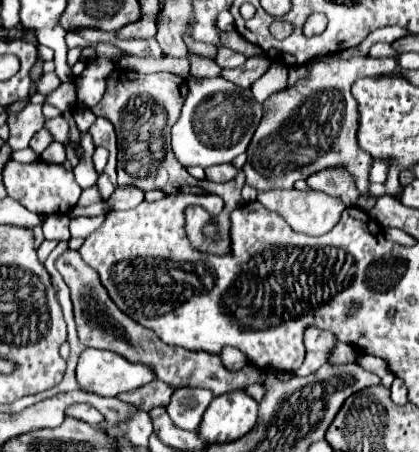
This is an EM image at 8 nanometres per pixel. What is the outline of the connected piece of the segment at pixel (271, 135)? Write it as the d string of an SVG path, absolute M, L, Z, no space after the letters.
M339 54L333 56L319 56L307 62L309 74L301 80L297 80L293 86L287 90L271 94L263 106L265 106L265 116L259 124L259 128L253 134L253 140L247 148L247 162L243 166L243 172L247 174L247 184L257 188L259 192L263 190L273 190L273 188L293 188L297 180L305 180L307 174L315 174L317 170L323 170L327 166L347 166L357 180L359 188L359 200L355 202L357 208L363 208L363 212L371 212L375 206L377 198L371 196L369 192L369 170L373 164L371 154L359 150L357 144L357 130L359 130L359 112L357 112L357 102L351 94L351 86L357 78L363 76L377 76L377 74L387 74L395 70L395 60L391 58L341 58Z

